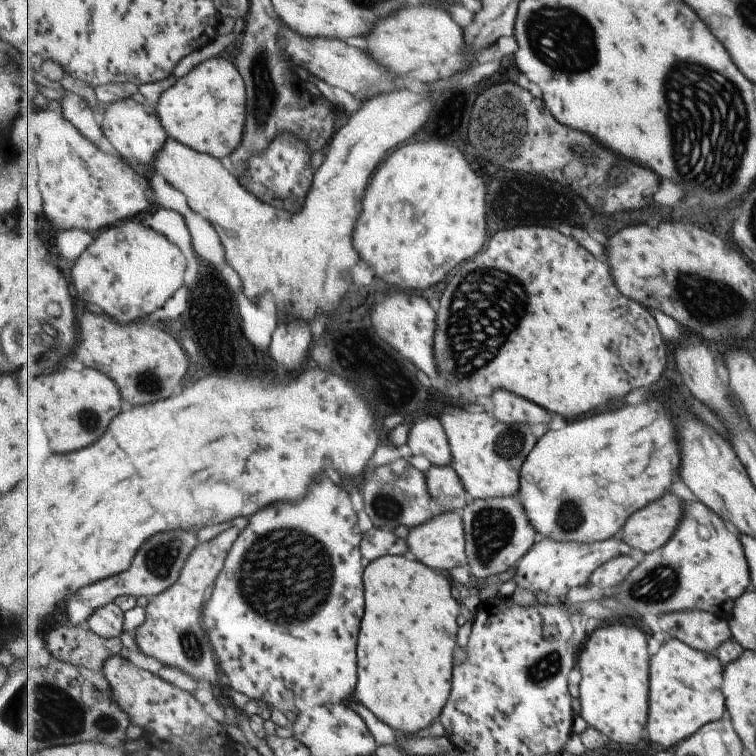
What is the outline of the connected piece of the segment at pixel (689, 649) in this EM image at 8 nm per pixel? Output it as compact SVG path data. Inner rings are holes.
M670 638L660 645L652 658L650 672L650 709L646 726L647 740L653 745L659 744L674 750L690 736L700 731L706 724L727 716L727 697L722 691L724 683L725 665L715 652L700 651L682 640Z

